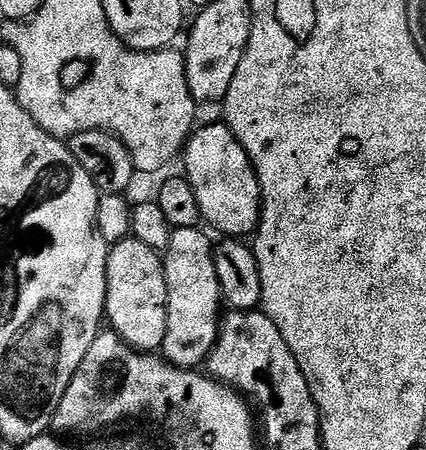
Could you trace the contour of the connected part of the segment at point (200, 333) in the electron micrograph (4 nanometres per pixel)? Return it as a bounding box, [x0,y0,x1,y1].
[162,227,222,369]

